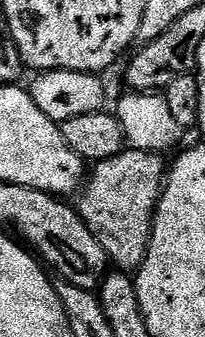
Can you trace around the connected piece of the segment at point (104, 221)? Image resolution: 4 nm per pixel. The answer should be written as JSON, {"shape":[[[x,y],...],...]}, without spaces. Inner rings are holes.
{"shape":[[[124,148],[117,156],[94,163],[78,191],[81,220],[85,220],[89,232],[97,236],[108,259],[114,265],[116,262],[120,271],[138,271],[151,247],[151,226],[169,169],[163,158],[162,153],[153,150]]]}

